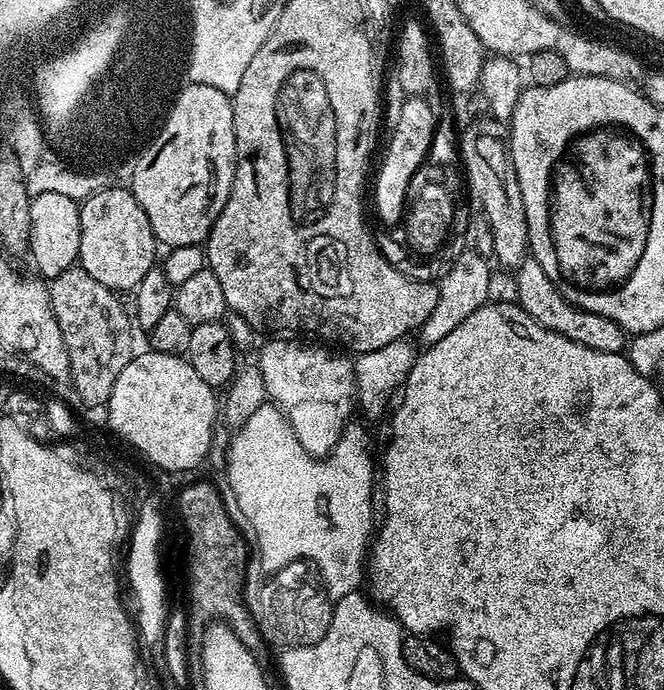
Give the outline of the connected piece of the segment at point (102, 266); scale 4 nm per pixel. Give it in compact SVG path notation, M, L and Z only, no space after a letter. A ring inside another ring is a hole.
M113 186L99 189L92 193L87 200L80 204L80 221L82 222L82 238L80 239L80 259L79 267L90 274L97 282L102 282L102 286L112 289L119 294L128 289L135 289L142 278L157 263L156 248L158 241L142 206L134 198L134 194L127 187Z

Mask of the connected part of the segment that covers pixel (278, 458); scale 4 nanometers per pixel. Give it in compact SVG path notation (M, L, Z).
M265 402L231 435L232 441L228 444L228 484L236 499L235 511L240 511L245 522L256 531L254 548L260 551L260 564L265 573L282 570L282 566L295 560L307 560L319 572L329 600L335 602L357 591L360 583L366 580L366 557L374 536L371 492L378 480L378 464L372 461L372 440L367 430L355 422L347 423L332 452L317 458L303 448L280 409L272 402Z

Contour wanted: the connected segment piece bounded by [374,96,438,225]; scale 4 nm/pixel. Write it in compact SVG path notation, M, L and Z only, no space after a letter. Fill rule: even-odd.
M417 96L404 98L400 104L400 109L396 112L396 125L392 128L392 137L388 140L388 149L385 150L384 157L380 160L380 169L377 172L375 169L374 172L374 180L376 176L376 212L384 224L399 225L405 215L406 201L409 198L410 189L413 187L412 179L415 178L420 163L423 162L424 164L429 159L428 152L431 149L431 142L435 134L437 113L437 109L433 105L427 104Z

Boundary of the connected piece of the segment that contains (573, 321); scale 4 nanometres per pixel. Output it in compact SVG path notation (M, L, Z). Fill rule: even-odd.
M531 256L525 257L519 267L515 269L516 276L516 302L520 308L526 310L536 322L547 329L552 329L572 341L581 342L594 350L602 350L608 353L623 353L628 344L627 333L616 322L602 315L583 311L568 302L552 280L546 270Z

